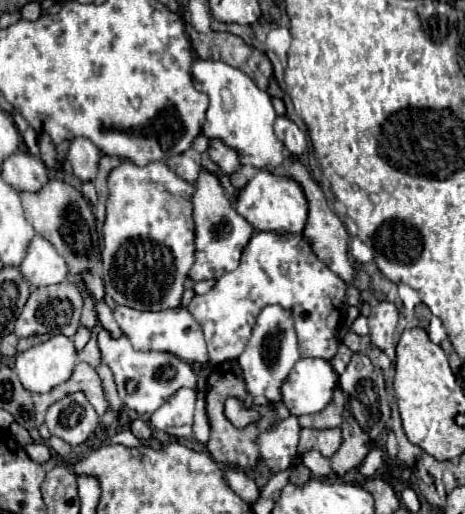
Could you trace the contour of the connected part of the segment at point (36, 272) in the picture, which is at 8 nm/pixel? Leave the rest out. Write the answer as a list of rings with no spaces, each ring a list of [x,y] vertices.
[[[35,236],[21,264],[21,274],[33,288],[59,284],[67,278],[67,264],[57,250],[41,236]]]

